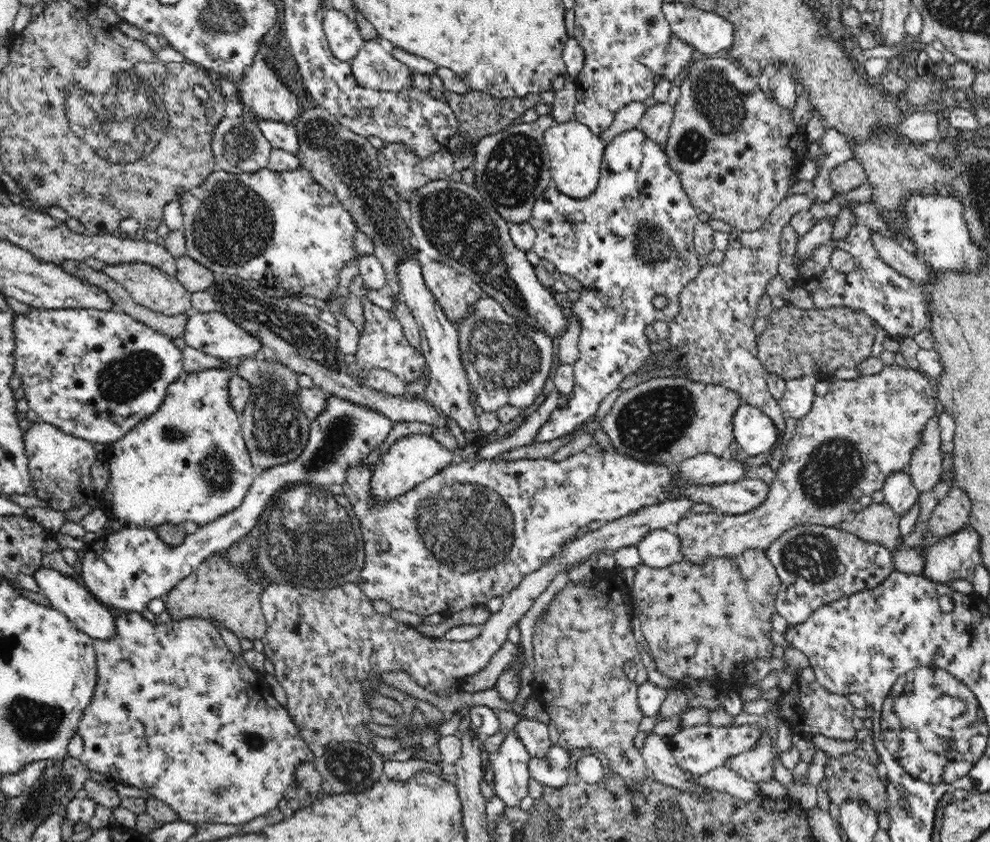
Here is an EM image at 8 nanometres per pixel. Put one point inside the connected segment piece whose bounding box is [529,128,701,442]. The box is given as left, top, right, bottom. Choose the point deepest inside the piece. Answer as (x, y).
(632, 239)

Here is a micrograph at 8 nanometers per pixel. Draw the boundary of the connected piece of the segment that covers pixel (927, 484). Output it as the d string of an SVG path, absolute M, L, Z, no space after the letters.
M934 415L920 432L922 442L910 454L909 474L920 493L929 491L943 474L939 415Z

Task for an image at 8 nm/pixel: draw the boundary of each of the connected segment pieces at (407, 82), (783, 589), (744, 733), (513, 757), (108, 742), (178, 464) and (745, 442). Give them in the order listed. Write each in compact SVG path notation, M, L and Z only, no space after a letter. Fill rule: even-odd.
M377 40L365 41L350 63L358 85L388 91L412 87L412 69L386 52Z
M800 525L788 529L764 551L775 566L781 582L775 602L777 613L789 625L802 624L817 608L829 602L876 588L895 571L892 567L893 551L888 547L866 542L851 532L822 525Z
M695 725L683 727L678 734L672 735L670 742L671 754L676 758L680 768L692 774L706 774L714 768L724 767L726 760L732 756L740 756L756 748L758 740L762 738L762 730L752 725L728 725L720 728L712 725Z
M510 730L497 753L490 755L493 768L493 790L505 806L518 807L520 800L528 796L530 753Z
M118 612L115 625L116 634L111 639L96 639L93 642L97 658L98 684L96 684L90 706L84 710L77 726L77 734L84 742L83 754L79 758L82 765L89 771L107 774L118 782L146 790L151 798L165 802L178 814L180 820L189 823L243 825L277 808L278 803L285 798L285 793L294 782L297 766L303 762L315 762L316 756L305 744L287 710L267 692L269 686L266 684L265 674L252 670L244 661L242 654L235 656L230 653L220 637L219 628L204 618L182 618L182 620L158 624L148 621L140 612Z
M208 368L208 370L200 370L200 372L192 372L192 374L182 372L178 380L170 383L170 386L166 388L166 396L162 406L152 416L138 422L128 434L111 443L110 459L106 460L110 470L110 481L108 481L106 490L99 493L103 508L109 513L110 517L122 519L129 526L146 527L148 529L162 528L162 525L167 522L180 524L180 522L190 521L202 526L214 522L219 516L238 508L242 504L245 494L256 478L257 470L250 461L250 453L248 453L242 436L240 414L228 402L228 383L234 375L236 375L235 368Z
M744 402L734 411L733 433L740 448L750 457L767 453L777 439L771 418L762 409Z

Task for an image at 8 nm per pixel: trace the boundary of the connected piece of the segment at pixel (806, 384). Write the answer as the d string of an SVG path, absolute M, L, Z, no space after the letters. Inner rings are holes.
M802 376L786 380L784 396L777 400L780 409L789 417L800 419L808 414L816 398L814 386L819 380L815 376Z

